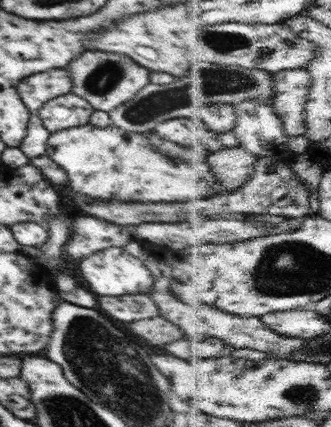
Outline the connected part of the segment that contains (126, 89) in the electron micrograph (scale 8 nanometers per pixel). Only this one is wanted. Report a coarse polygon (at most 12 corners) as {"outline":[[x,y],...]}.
{"outline":[[86,50],[70,62],[72,92],[106,112],[149,83],[120,54]]}

